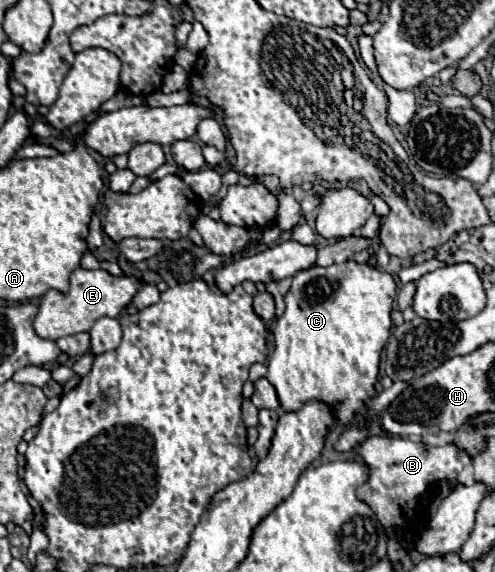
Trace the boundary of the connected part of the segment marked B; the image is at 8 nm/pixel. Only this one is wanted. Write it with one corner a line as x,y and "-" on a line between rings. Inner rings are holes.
369,436
359,446
359,458
369,466
371,474
369,480
357,490
357,496
373,508
387,534
393,534
415,520
417,506
431,482
443,478
453,480
471,462
471,456
467,456
455,444
429,446
397,436

